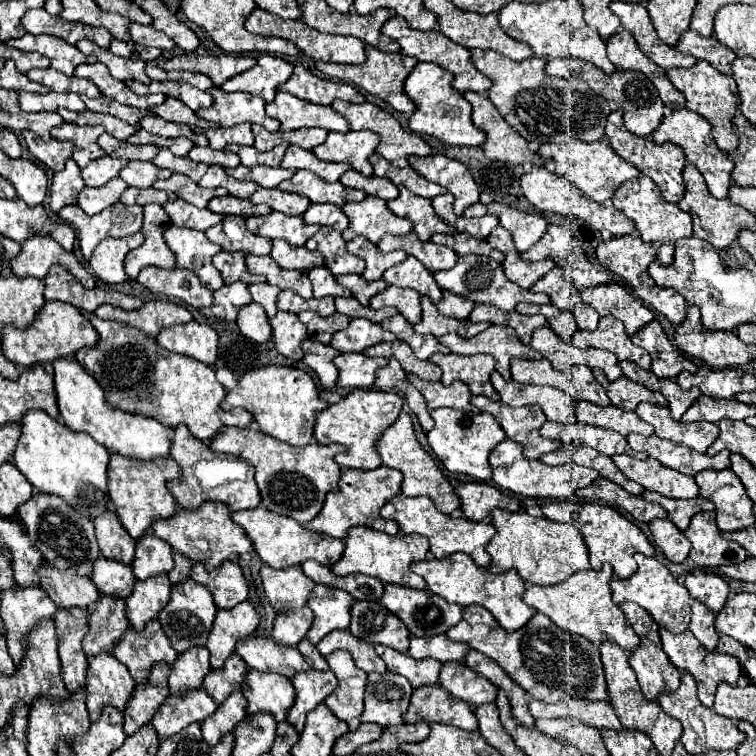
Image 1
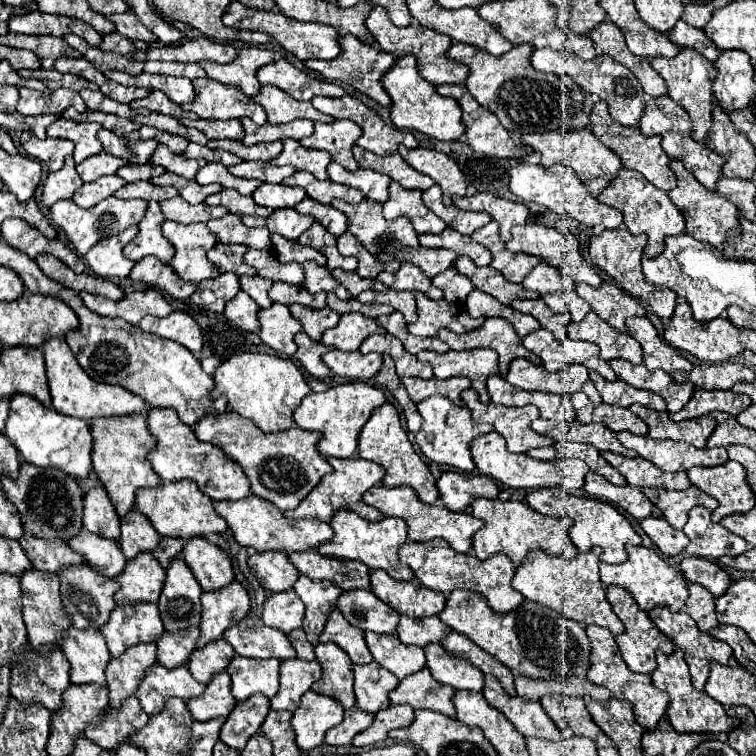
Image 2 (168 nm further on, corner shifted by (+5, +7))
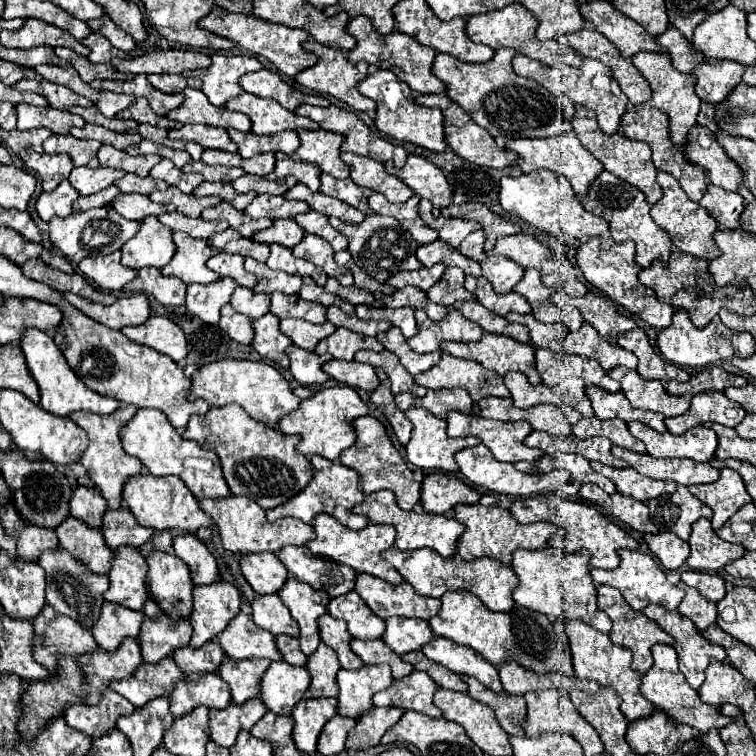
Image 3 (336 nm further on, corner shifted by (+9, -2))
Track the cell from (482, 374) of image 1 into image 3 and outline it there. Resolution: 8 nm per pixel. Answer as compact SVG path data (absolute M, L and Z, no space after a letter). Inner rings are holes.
M443 353L441 361L431 371L419 373L415 381L431 391L455 387L465 389L473 399L475 415L479 415L477 403L483 397L509 397L509 389L505 387L501 375L483 369L483 365L477 365L477 361L455 359L449 353Z

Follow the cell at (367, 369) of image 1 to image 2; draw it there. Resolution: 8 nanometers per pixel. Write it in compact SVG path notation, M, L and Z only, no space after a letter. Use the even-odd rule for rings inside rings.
M329 350L323 354L323 362L341 378L349 380L371 380L381 368L381 354L371 352L343 352L343 350Z

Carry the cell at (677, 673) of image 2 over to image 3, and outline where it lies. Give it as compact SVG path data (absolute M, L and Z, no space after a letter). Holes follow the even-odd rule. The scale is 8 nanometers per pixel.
M657 643L657 645L651 647L651 653L653 653L655 663L653 663L653 667L641 677L641 693L643 693L645 699L649 699L655 707L663 709L663 711L669 715L669 719L673 719L673 721L677 721L677 723L687 723L687 725L695 727L695 729L701 731L701 733L707 733L709 729L721 729L721 727L725 727L727 723L731 723L731 717L723 715L717 707L703 703L703 701L699 699L697 691L689 687L689 683L685 681L683 673L681 673L679 667L677 667L677 653L675 653L675 649L673 649L671 645L661 645L661 643Z

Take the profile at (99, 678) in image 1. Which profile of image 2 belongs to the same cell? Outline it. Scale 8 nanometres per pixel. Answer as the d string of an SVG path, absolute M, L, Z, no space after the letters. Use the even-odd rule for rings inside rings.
M69 628L61 650L71 664L71 684L107 684L105 670L111 654L99 630Z

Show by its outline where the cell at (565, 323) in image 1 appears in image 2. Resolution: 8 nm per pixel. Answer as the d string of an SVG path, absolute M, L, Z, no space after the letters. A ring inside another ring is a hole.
M541 298L539 300L515 300L511 302L511 306L519 312L525 312L525 314L531 314L539 320L539 324L543 328L547 328L549 332L553 332L553 336L559 340L559 342L565 342L569 340L567 336L567 324L571 322L571 314L569 312L553 312Z

